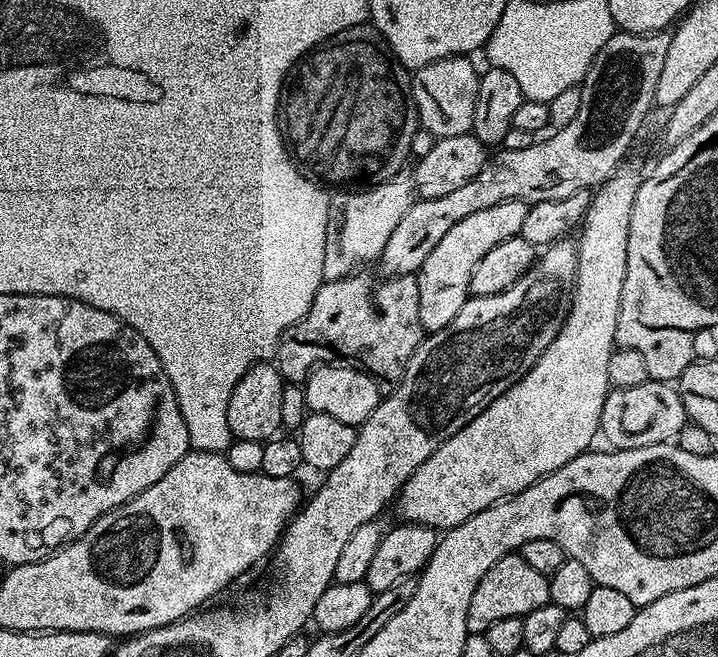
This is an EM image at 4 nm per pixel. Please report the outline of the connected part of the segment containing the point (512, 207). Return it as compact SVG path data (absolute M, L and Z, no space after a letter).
M522 200L498 202L498 206L490 206L486 210L478 210L478 214L470 214L470 218L462 218L462 222L458 222L458 226L450 229L442 242L430 250L418 273L420 320L425 333L442 330L458 314L458 310L469 300L468 287L474 266L495 244L520 235L520 227L527 213L528 205Z

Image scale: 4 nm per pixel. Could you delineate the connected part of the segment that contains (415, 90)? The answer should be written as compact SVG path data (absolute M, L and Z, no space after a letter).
M447 56L415 69L412 76L412 97L416 103L418 124L432 138L471 133L474 126L474 106L478 106L481 73L476 72L470 61L468 56Z

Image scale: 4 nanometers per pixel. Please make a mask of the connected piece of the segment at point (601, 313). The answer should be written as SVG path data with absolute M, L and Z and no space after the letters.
M621 166L613 172L608 180L605 180L603 184L595 189L594 195L588 202L588 212L584 215L582 227L579 229L579 232L581 231L580 244L577 243L575 245L576 279L574 291L571 293L570 307L567 310L567 315L563 320L560 331L553 341L550 342L545 352L538 357L536 364L520 380L510 385L499 396L495 396L489 404L484 405L473 416L470 422L466 422L466 426L462 426L448 440L444 440L442 446L438 446L438 450L434 450L434 454L430 454L430 458L426 458L426 462L422 462L422 466L418 466L418 470L414 470L412 477L404 483L404 487L398 493L398 505L400 504L405 521L413 524L424 524L427 528L437 530L453 528L470 518L474 518L474 514L478 514L482 510L494 506L500 500L507 500L509 496L518 495L519 492L526 490L530 485L537 484L543 476L548 476L554 470L566 466L566 462L570 462L576 456L581 456L583 452L587 452L593 447L592 439L598 436L600 432L602 406L610 391L607 370L609 369L609 361L614 351L614 345L616 344L616 323L618 322L618 314L620 313L622 282L626 282L626 246L628 245L628 231L630 230L630 214L634 206L634 198L638 194L638 186L641 179L642 172L639 172L638 169Z

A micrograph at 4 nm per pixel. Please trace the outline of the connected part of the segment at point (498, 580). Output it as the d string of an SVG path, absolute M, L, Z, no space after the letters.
M519 554L502 557L499 562L478 582L478 590L474 590L474 598L470 598L468 611L468 630L472 634L482 634L494 622L502 618L523 618L530 610L538 610L538 606L549 603L549 577L538 574L530 562L526 562Z

